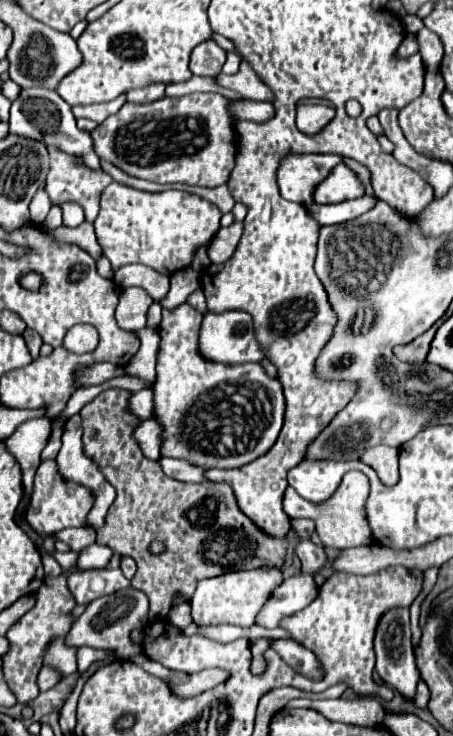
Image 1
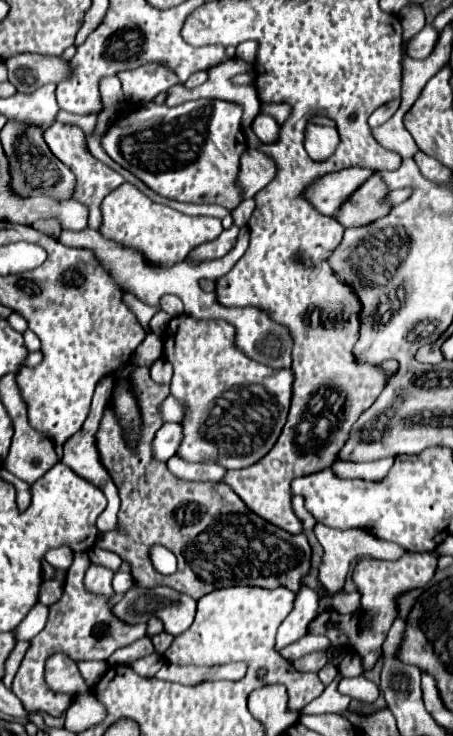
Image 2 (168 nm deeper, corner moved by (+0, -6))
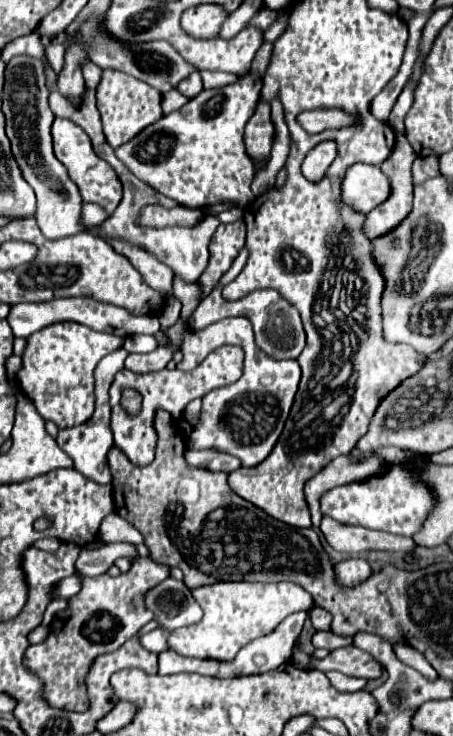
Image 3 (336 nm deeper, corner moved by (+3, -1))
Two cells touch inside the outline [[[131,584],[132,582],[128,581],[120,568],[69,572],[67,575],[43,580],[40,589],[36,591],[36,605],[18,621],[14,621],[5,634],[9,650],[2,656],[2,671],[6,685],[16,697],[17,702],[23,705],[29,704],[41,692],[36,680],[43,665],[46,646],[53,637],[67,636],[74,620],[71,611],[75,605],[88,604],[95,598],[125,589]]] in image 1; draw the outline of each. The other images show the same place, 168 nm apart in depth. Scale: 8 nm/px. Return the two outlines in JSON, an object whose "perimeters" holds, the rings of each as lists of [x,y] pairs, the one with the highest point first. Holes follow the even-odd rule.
{"perimeters":[[[[120,568],[76,571],[67,574],[68,590],[77,606],[125,589],[131,584],[132,582],[128,581]]],[[[58,575],[56,578],[43,580],[36,595],[36,605],[22,615],[18,621],[14,621],[6,631],[9,650],[2,656],[2,671],[6,685],[20,704],[29,704],[38,696],[37,676],[43,665],[43,656],[46,646],[53,637],[66,637],[72,626],[74,617],[71,611],[75,607],[75,601],[67,586],[67,575]]]]}

